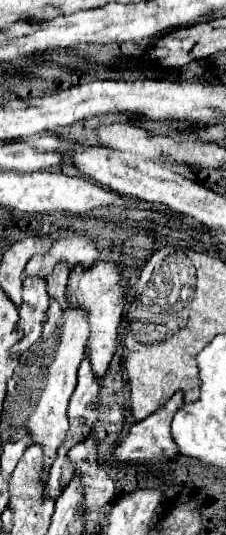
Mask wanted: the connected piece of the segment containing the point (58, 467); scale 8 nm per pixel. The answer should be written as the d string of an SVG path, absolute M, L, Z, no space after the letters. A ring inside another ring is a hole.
M56 457L56 461L52 463L50 471L48 471L48 481L46 481L46 495L58 499L60 491L64 489L66 485L66 477L70 479L74 473L74 463L70 459L60 459ZM62 485L62 489L60 489Z

